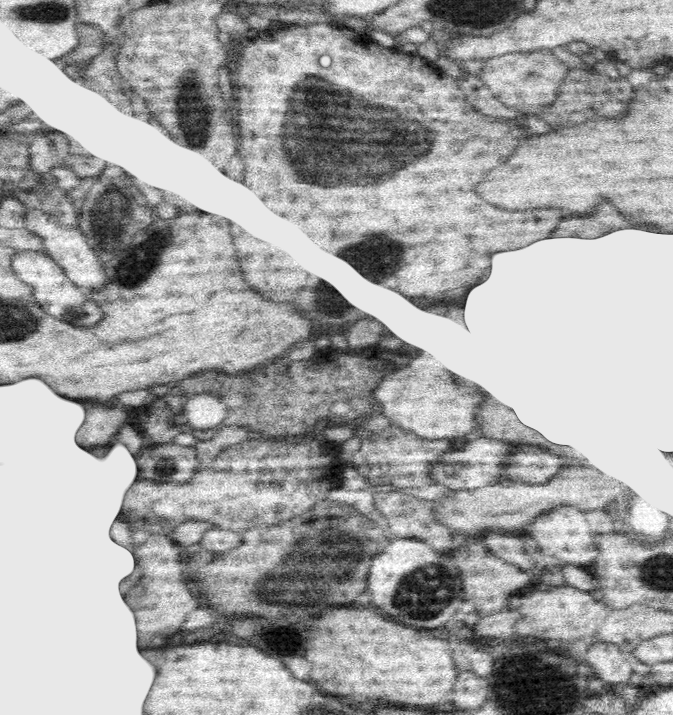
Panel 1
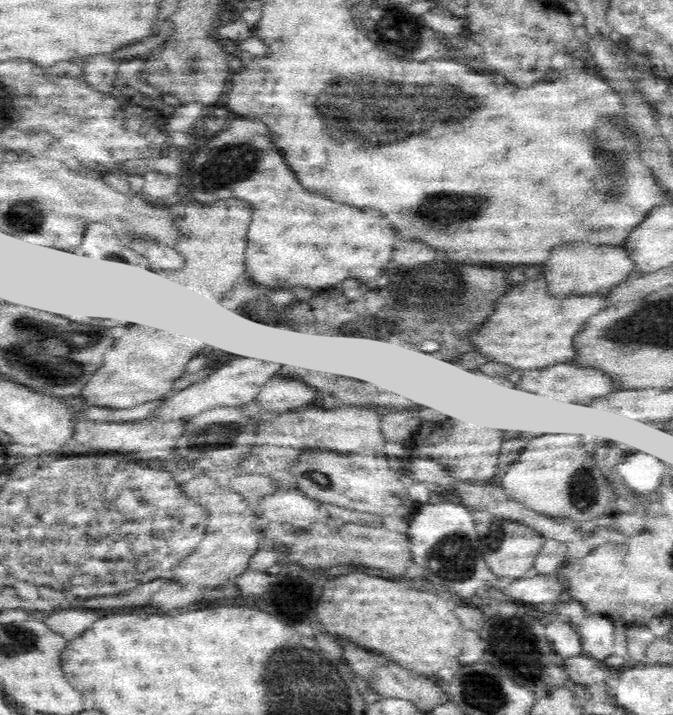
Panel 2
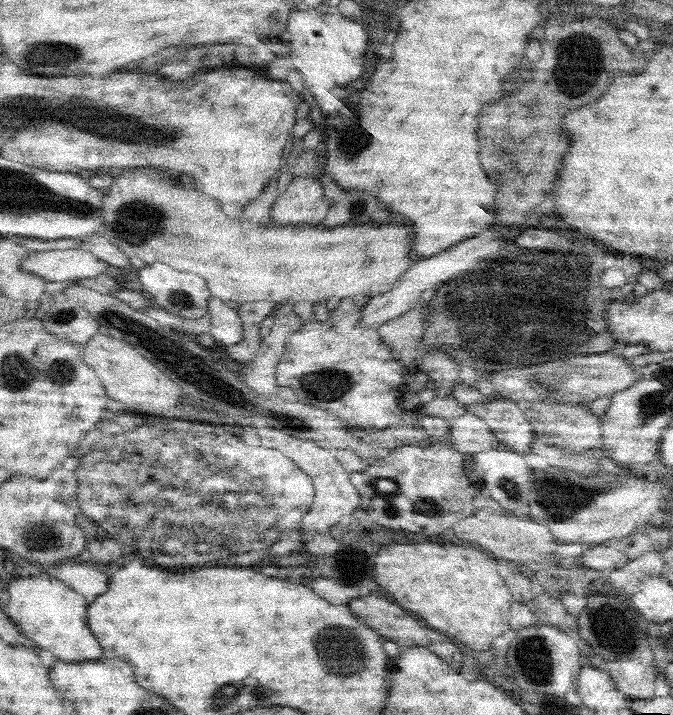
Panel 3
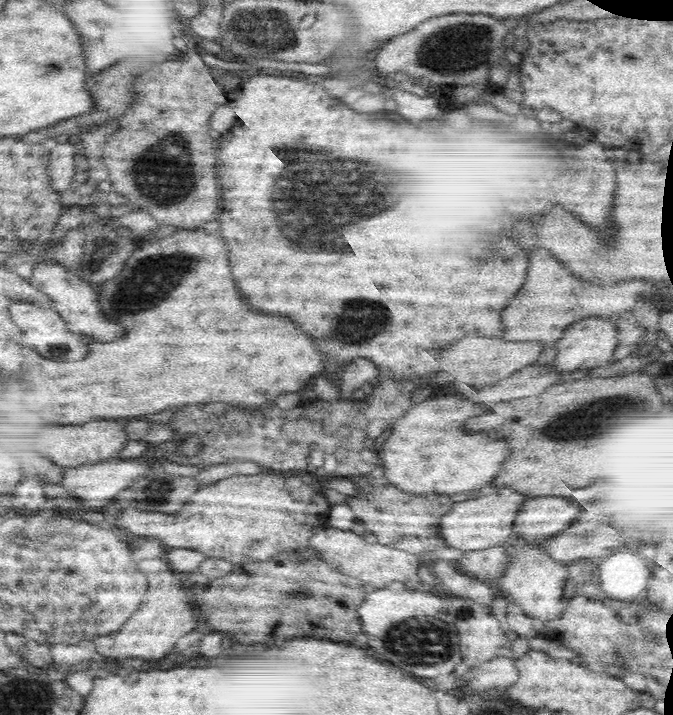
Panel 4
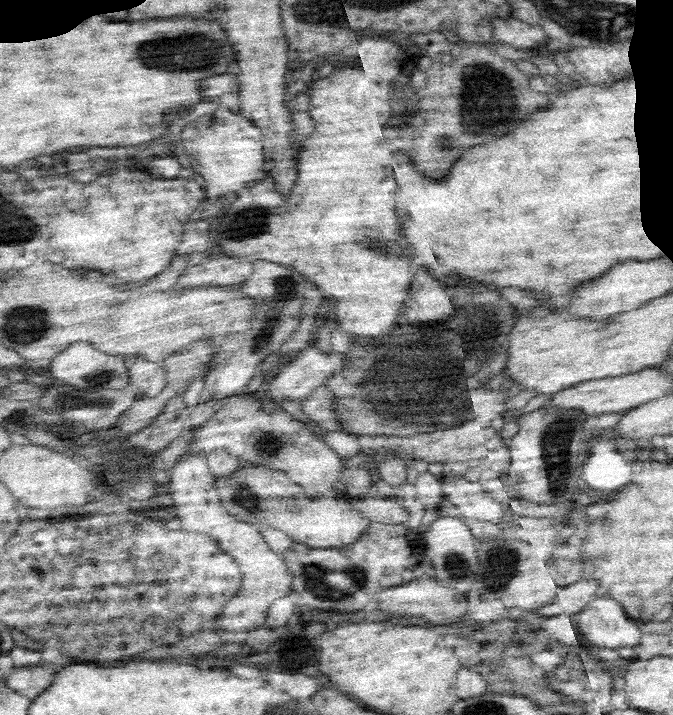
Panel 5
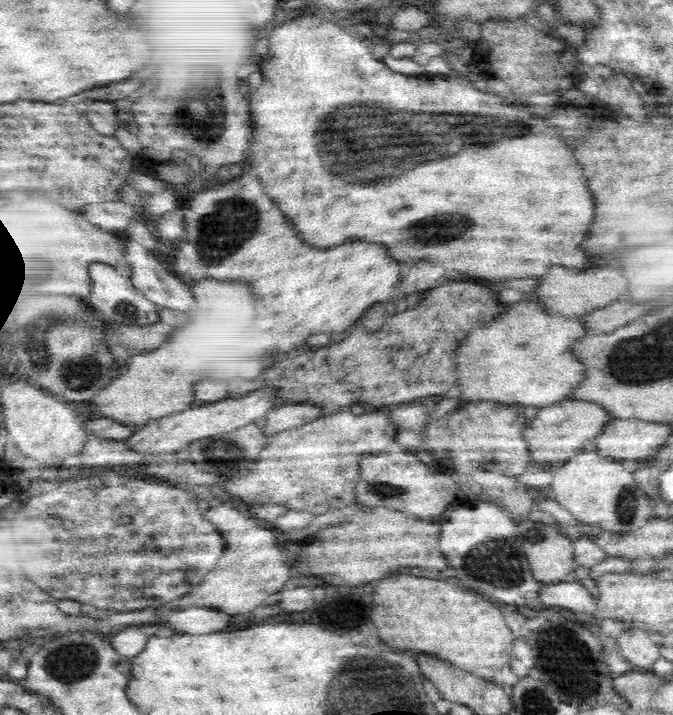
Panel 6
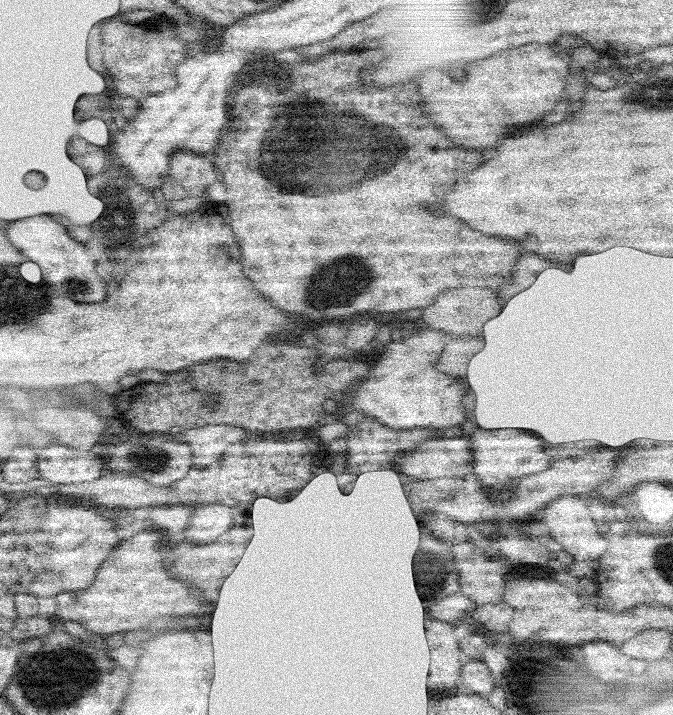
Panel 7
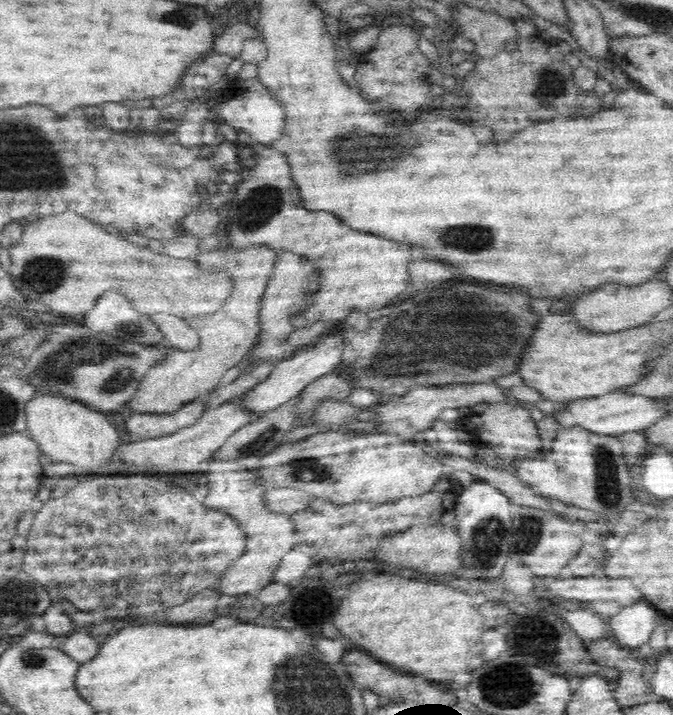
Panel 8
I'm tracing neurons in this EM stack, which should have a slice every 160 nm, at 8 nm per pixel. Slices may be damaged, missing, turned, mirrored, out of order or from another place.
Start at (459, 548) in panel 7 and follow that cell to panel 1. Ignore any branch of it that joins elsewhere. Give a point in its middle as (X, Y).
(489, 582)

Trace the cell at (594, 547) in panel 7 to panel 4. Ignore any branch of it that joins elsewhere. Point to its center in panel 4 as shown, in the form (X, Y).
(541, 589)

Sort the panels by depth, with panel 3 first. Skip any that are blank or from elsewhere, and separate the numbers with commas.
3, 5, 8, 2, 6, 4, 1, 7

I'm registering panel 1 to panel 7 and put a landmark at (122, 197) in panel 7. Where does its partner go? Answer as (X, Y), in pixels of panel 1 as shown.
(109, 217)

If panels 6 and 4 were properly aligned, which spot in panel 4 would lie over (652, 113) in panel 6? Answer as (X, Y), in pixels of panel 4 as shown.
(601, 170)

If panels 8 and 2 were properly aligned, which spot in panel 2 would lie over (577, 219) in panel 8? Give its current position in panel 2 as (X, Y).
(582, 179)

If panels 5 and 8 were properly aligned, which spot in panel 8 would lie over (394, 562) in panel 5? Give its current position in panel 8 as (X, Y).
(437, 508)

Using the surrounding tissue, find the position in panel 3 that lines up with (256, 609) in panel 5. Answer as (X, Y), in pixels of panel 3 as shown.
(311, 523)

